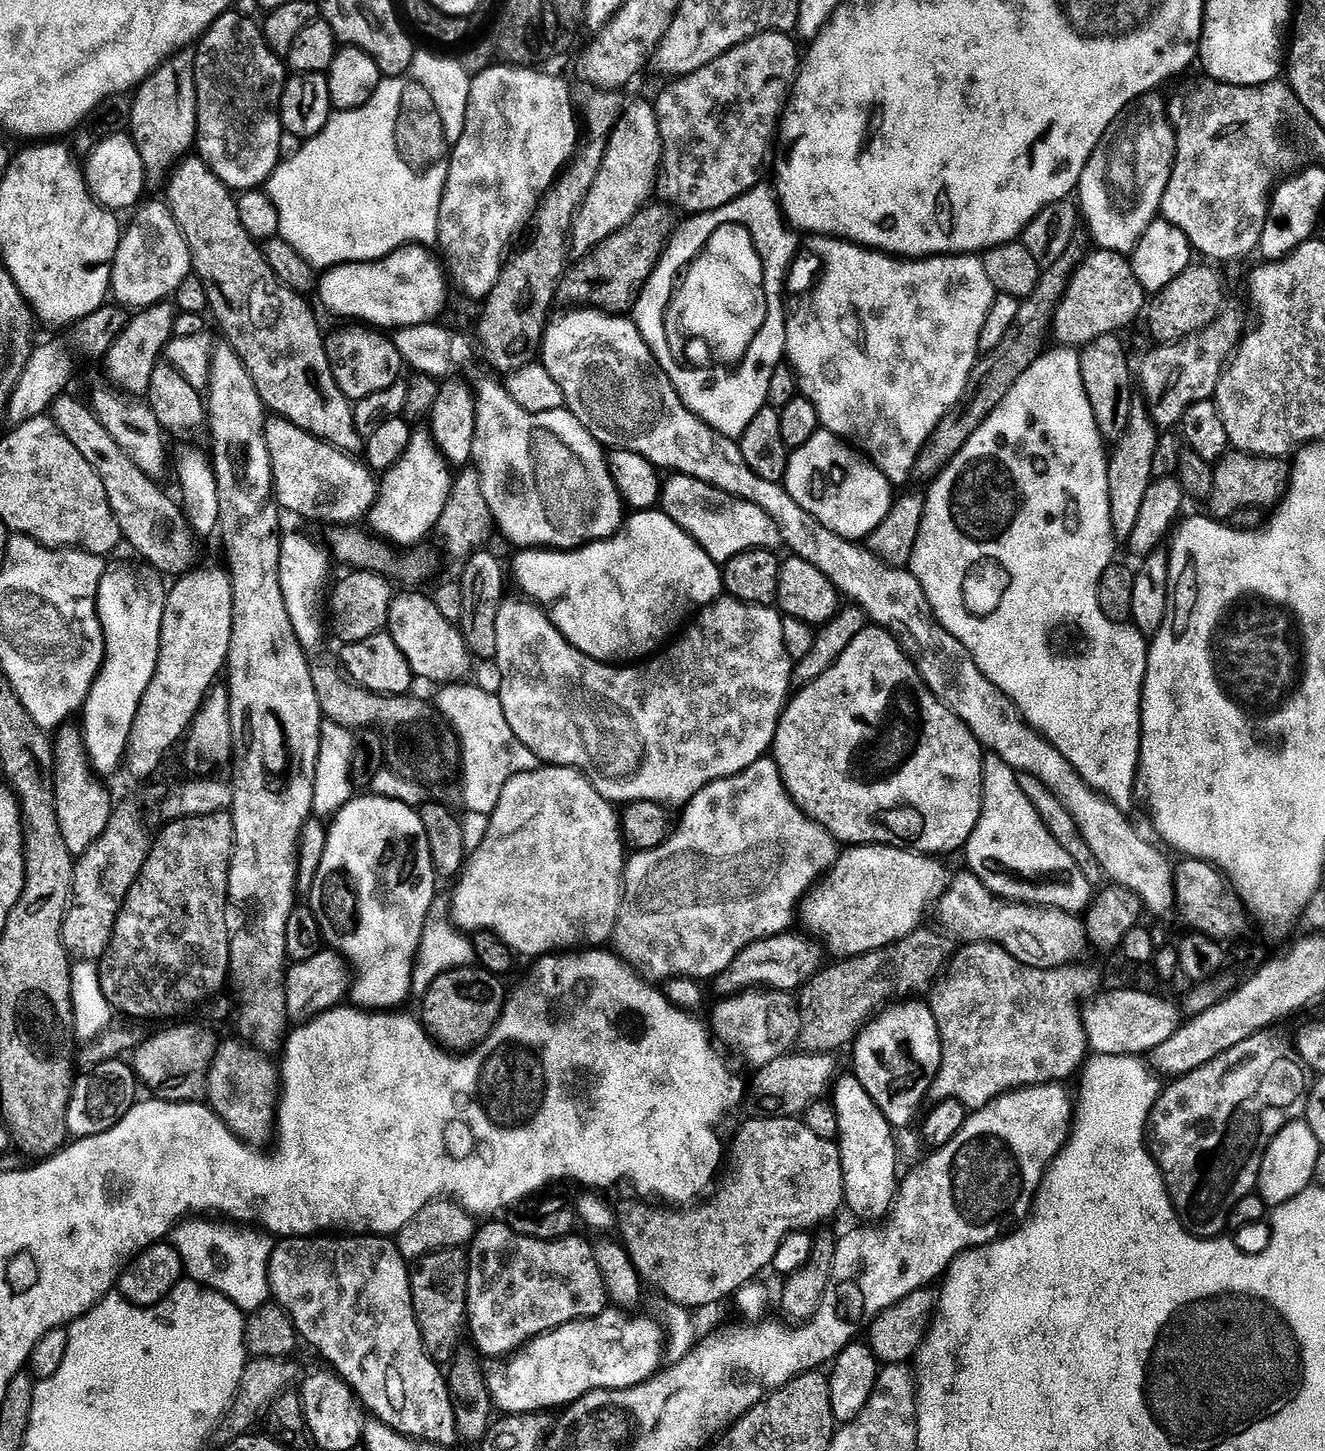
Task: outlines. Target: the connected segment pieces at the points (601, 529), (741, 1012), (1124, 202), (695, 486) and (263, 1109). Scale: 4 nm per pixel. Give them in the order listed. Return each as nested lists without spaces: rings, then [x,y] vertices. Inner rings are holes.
[[[488,380],[481,386],[480,392],[475,393],[476,398],[476,429],[474,430],[474,446],[472,447],[471,463],[476,473],[480,475],[482,486],[482,498],[486,500],[486,506],[490,510],[492,519],[498,532],[501,532],[506,539],[520,550],[559,550],[571,552],[573,548],[582,548],[585,544],[593,544],[599,540],[609,540],[615,536],[626,523],[626,505],[620,497],[618,486],[614,482],[612,472],[608,468],[608,456],[603,444],[600,444],[588,433],[586,426],[574,418],[574,414],[565,407],[556,408],[546,413],[528,413],[520,408],[518,402],[512,399],[511,395],[500,384]]]
[[[749,990],[733,997],[721,999],[709,1022],[713,1039],[740,1054],[741,1058],[757,1070],[787,1055],[798,1043],[801,1018],[797,999],[787,992]]]
[[[1160,94],[1139,96],[1133,100],[1092,151],[1092,157],[1080,175],[1078,208],[1084,220],[1124,220],[1136,212],[1136,204],[1144,200],[1148,212],[1144,212],[1144,224],[1149,228],[1160,216],[1160,203],[1170,182],[1172,167],[1176,161],[1176,132],[1168,121],[1168,105]]]
[[[672,474],[663,481],[662,510],[721,566],[751,548],[776,550],[782,544],[780,527],[766,510],[689,476]]]
[[[239,1039],[219,1045],[208,1075],[207,1103],[223,1120],[233,1136],[249,1146],[268,1146],[273,1139],[268,1136],[268,1120],[278,1120],[280,1096],[272,1096],[272,1084],[268,1084],[268,1065],[272,1060],[253,1050]]]

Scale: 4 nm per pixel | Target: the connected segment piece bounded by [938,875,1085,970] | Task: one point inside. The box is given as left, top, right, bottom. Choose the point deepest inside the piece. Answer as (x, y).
(1043, 938)

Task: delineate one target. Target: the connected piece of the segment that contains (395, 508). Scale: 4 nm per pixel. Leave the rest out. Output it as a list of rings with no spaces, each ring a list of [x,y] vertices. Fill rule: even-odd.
[[[413,431],[400,460],[379,481],[376,505],[366,517],[367,523],[372,523],[371,531],[393,545],[416,544],[431,532],[433,535],[452,489],[454,476],[448,471],[450,465],[433,442],[431,431]]]

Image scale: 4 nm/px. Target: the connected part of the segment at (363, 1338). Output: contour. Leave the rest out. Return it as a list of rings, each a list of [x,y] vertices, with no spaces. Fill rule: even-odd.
[[[360,1234],[358,1244],[350,1244],[346,1248],[346,1276],[342,1278],[342,1288],[348,1292],[344,1294],[344,1310],[328,1310],[326,1304],[334,1304],[332,1300],[324,1302],[324,1312],[314,1310],[302,1310],[298,1304],[304,1300],[298,1292],[298,1274],[302,1272],[302,1266],[296,1266],[300,1260],[296,1258],[296,1250],[300,1248],[302,1236],[290,1236],[281,1239],[272,1249],[272,1257],[268,1263],[268,1287],[279,1307],[287,1312],[292,1319],[292,1325],[296,1327],[299,1339],[304,1340],[312,1348],[317,1348],[326,1359],[332,1363],[331,1371],[339,1376],[349,1388],[352,1389],[356,1399],[365,1409],[369,1408],[375,1419],[382,1421],[386,1416],[392,1420],[392,1416],[400,1416],[412,1400],[416,1400],[416,1392],[412,1388],[400,1388],[400,1384],[412,1384],[416,1380],[416,1372],[432,1372],[437,1365],[436,1361],[428,1359],[428,1351],[424,1349],[420,1327],[414,1314],[414,1302],[412,1301],[412,1278],[410,1275],[409,1261],[400,1253],[400,1247],[395,1239],[384,1234]]]

